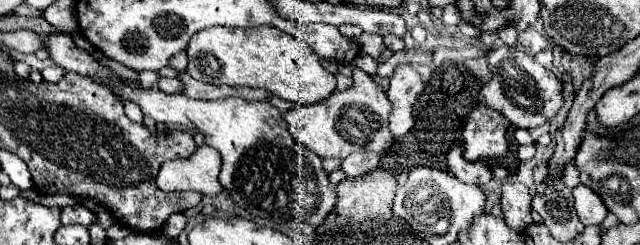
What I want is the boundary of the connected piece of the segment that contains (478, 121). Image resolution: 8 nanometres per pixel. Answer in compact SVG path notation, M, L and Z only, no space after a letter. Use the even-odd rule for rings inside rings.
M487 105L473 107L463 129L463 157L469 161L503 157L509 151L509 127L509 121Z

